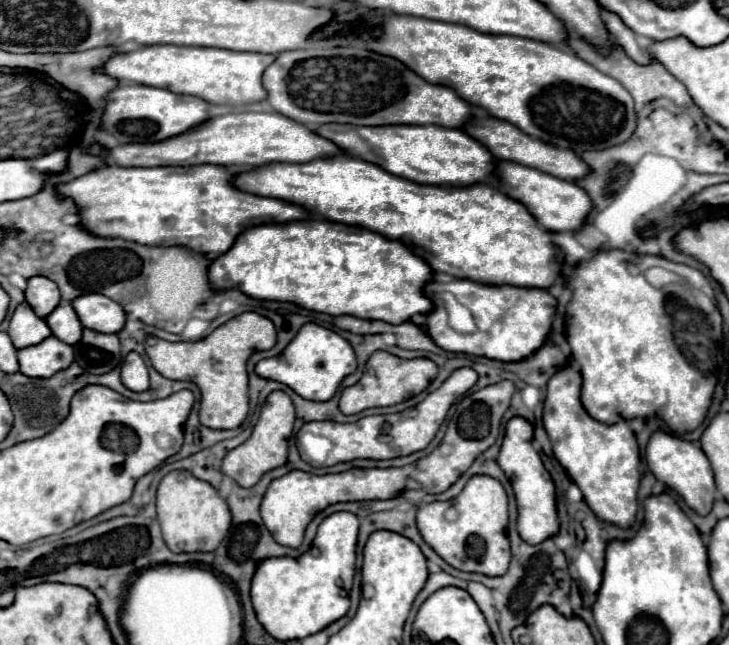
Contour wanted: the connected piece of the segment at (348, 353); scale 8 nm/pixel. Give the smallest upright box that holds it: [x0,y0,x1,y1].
[255,323,357,401]

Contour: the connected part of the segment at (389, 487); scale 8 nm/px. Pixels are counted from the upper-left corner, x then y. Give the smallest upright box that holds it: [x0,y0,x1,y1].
[260,381,515,549]

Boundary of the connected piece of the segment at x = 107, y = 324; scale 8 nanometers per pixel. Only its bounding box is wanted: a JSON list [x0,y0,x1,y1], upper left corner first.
[71,293,125,333]

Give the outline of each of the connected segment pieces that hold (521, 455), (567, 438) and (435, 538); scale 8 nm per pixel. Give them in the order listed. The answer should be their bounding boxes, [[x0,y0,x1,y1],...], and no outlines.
[[497,417,559,545],[543,365,641,527],[417,475,511,577]]

